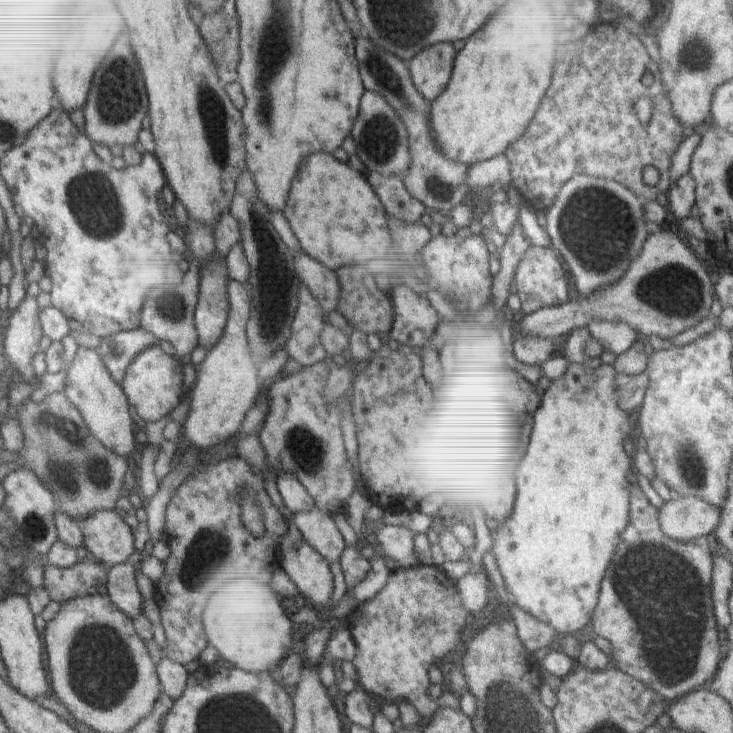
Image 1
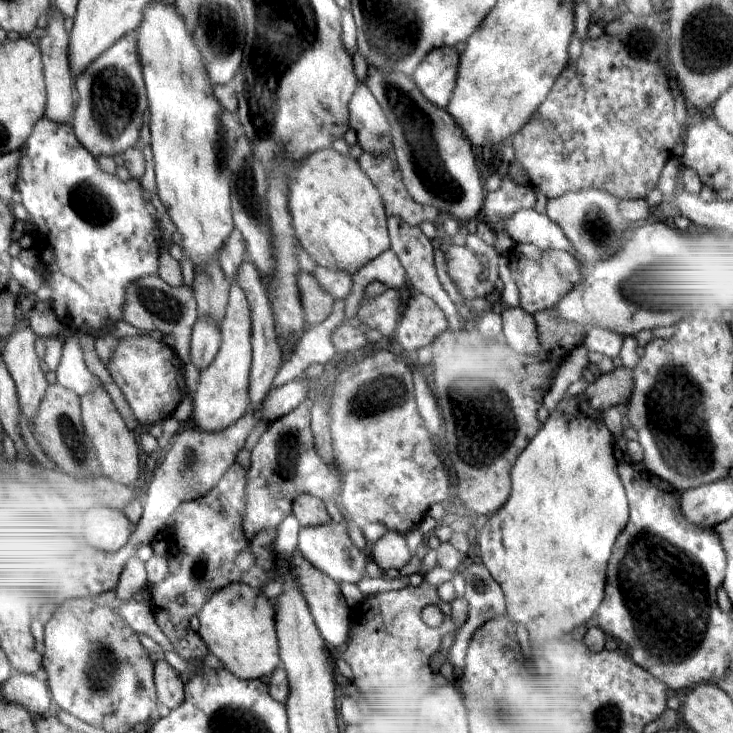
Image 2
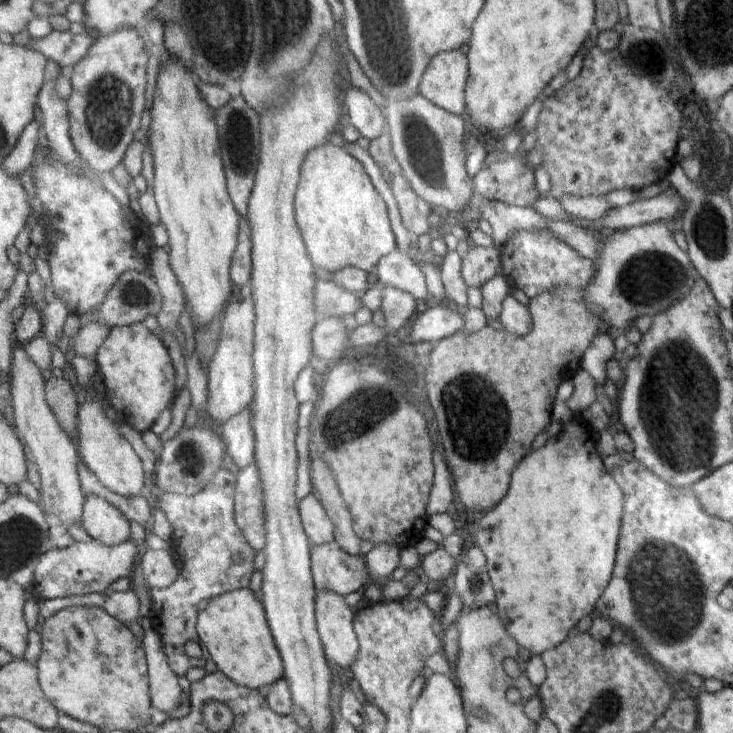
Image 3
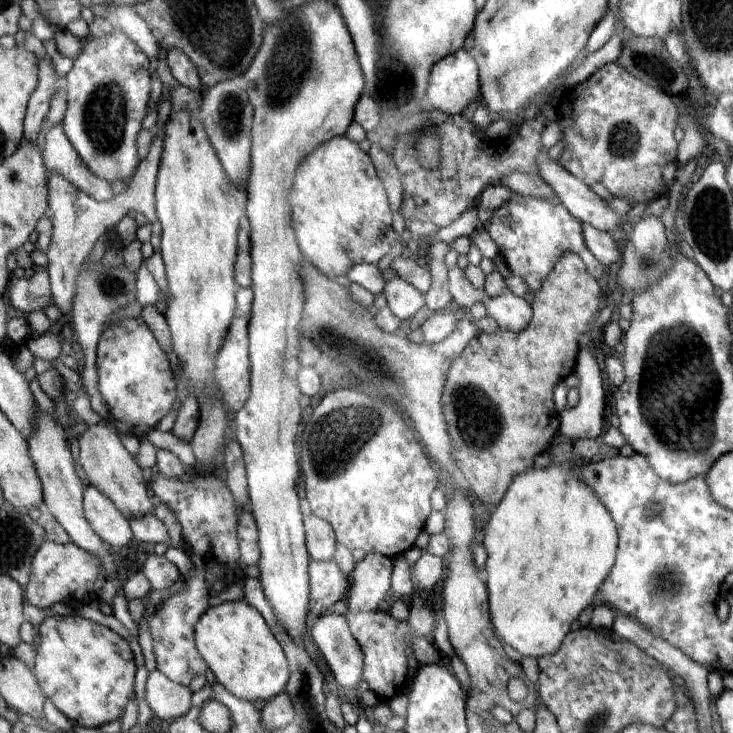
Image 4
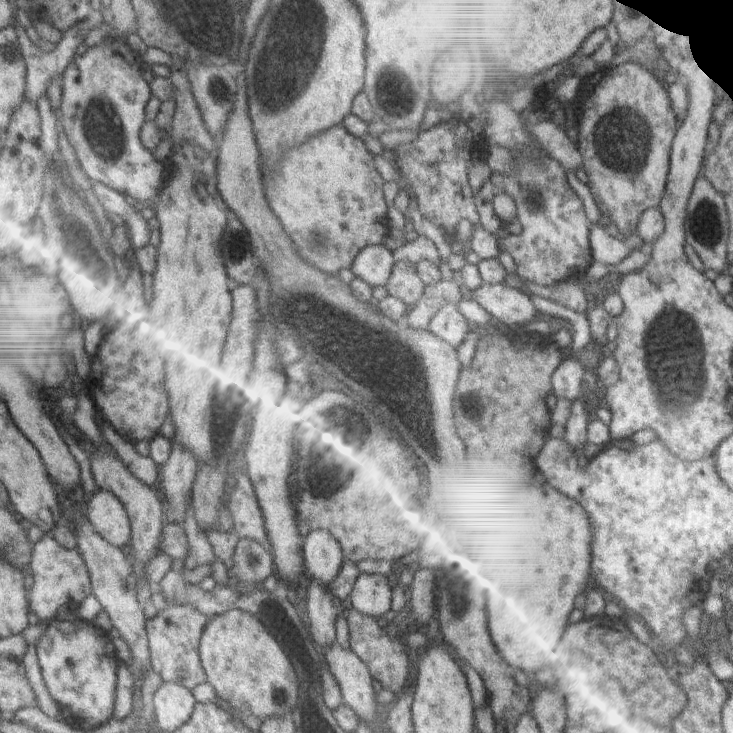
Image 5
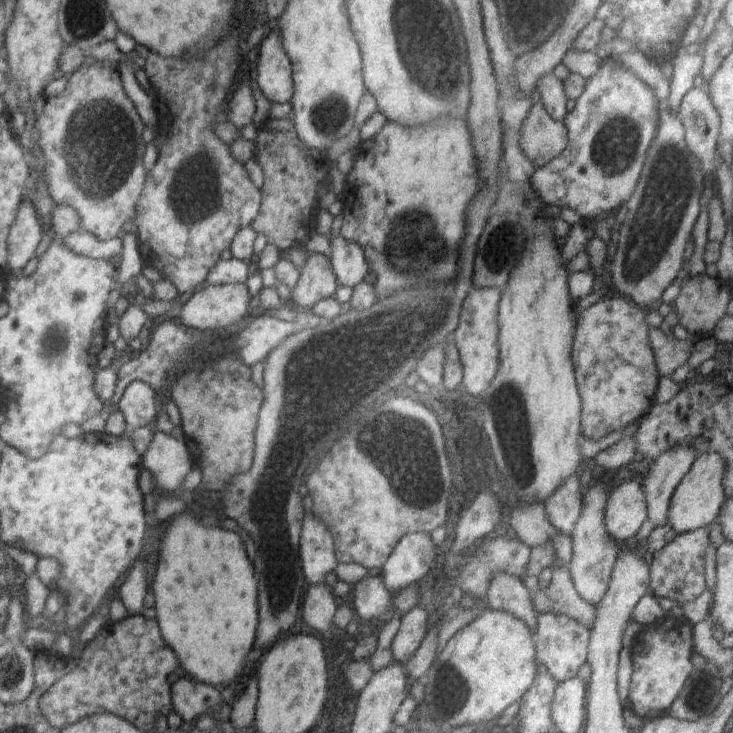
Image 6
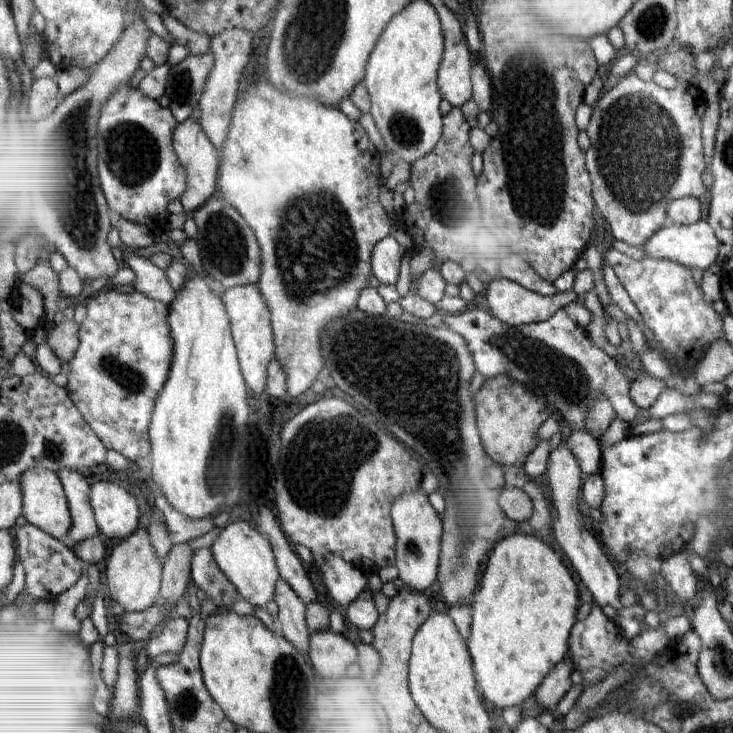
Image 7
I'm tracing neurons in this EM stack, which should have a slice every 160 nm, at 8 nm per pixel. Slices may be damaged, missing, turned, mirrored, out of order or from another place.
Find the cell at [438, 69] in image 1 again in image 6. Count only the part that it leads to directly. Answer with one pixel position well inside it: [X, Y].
[272, 78]

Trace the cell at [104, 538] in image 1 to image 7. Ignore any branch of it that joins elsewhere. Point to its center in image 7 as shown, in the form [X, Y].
[115, 511]

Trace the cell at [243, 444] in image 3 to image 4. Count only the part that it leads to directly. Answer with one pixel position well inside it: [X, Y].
[237, 480]

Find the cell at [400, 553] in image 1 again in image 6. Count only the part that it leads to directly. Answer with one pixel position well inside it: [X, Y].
[370, 598]

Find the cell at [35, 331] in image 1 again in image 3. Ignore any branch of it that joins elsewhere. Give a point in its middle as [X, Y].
[61, 493]

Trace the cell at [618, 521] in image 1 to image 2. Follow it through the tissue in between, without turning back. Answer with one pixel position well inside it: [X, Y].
[549, 548]

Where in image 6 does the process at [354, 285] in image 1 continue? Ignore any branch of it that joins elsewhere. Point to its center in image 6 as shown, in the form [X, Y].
[316, 281]

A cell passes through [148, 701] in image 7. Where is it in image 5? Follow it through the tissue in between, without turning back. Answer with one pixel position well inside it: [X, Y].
[173, 706]

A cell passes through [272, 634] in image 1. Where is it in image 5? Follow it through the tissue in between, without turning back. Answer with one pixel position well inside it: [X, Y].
[244, 664]

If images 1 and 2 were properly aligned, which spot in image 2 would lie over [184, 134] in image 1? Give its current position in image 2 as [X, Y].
[184, 134]

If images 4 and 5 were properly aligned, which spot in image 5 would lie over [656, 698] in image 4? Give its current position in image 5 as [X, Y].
[650, 695]

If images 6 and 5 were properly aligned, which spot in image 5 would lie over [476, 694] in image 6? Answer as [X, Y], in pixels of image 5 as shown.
[261, 698]

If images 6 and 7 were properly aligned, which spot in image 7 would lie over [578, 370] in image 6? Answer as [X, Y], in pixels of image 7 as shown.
[154, 370]

